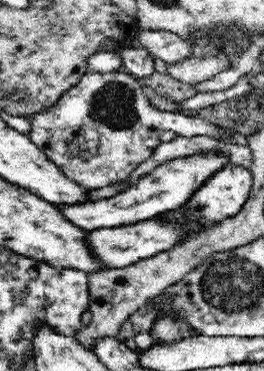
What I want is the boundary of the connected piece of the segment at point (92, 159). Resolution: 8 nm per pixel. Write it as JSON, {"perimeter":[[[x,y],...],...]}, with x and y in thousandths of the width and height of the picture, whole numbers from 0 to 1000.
{"perimeter":[[[466,191],[402,199],[333,197],[303,210],[292,229],[250,245],[239,267],[212,272],[189,294],[98,318],[110,326],[102,364],[258,480],[345,515],[481,485],[492,466],[534,437],[568,426],[602,396],[614,356],[652,353],[670,367],[705,372],[758,364],[822,372],[830,361],[852,369],[894,358],[883,345],[830,342],[765,318],[602,296],[545,256],[538,235],[530,213]]]}

